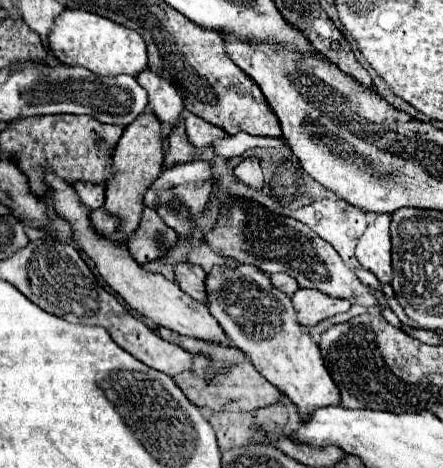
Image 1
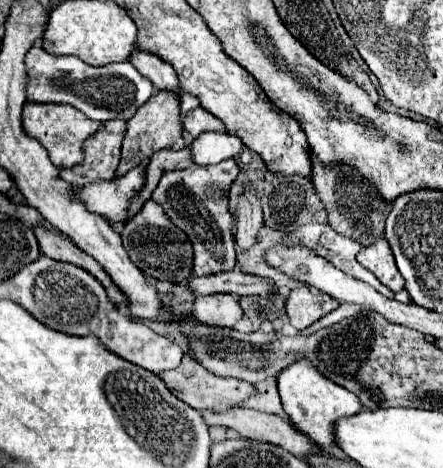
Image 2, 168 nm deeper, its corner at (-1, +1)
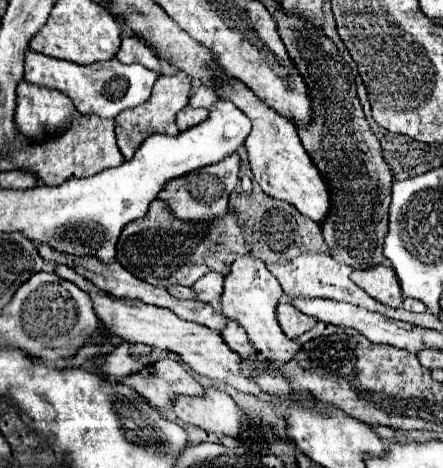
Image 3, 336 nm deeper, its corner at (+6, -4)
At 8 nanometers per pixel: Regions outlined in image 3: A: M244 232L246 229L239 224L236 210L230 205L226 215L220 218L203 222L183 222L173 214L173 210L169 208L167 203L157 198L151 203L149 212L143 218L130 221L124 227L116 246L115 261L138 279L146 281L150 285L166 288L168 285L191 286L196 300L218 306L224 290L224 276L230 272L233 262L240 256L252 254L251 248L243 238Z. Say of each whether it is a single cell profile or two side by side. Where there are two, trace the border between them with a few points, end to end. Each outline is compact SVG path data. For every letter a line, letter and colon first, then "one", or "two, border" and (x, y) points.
A: two, border (223, 276), (210, 270), (190, 285)

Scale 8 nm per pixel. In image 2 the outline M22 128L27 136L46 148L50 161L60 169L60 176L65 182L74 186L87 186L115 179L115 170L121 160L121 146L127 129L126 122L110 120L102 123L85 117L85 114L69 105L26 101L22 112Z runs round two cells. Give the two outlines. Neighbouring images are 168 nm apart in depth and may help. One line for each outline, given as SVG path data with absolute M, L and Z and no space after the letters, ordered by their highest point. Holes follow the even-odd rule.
M26 101L23 106L22 128L24 133L46 148L50 161L59 169L80 165L85 158L84 141L102 126L102 122L85 117L85 114L81 114L80 111L69 105L37 104Z
M122 120L103 123L102 128L84 141L85 158L82 163L73 168L60 169L60 176L74 186L115 179L126 129L127 123Z

